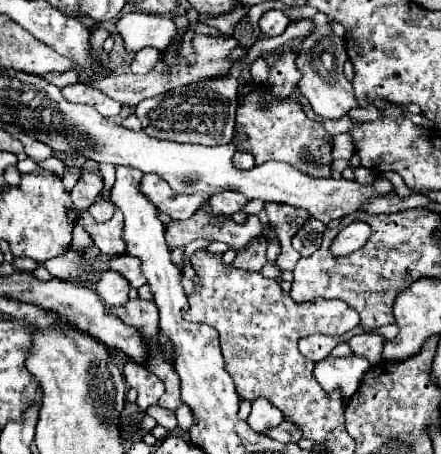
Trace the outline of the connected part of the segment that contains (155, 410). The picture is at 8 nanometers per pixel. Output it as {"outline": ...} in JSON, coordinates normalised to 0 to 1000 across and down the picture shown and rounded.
{"outline":[[[342,894],[338,903],[329,903],[338,916],[347,916],[365,938],[374,938],[379,947],[397,947],[401,943],[401,925],[397,925],[397,907],[365,899],[365,894]]]}

